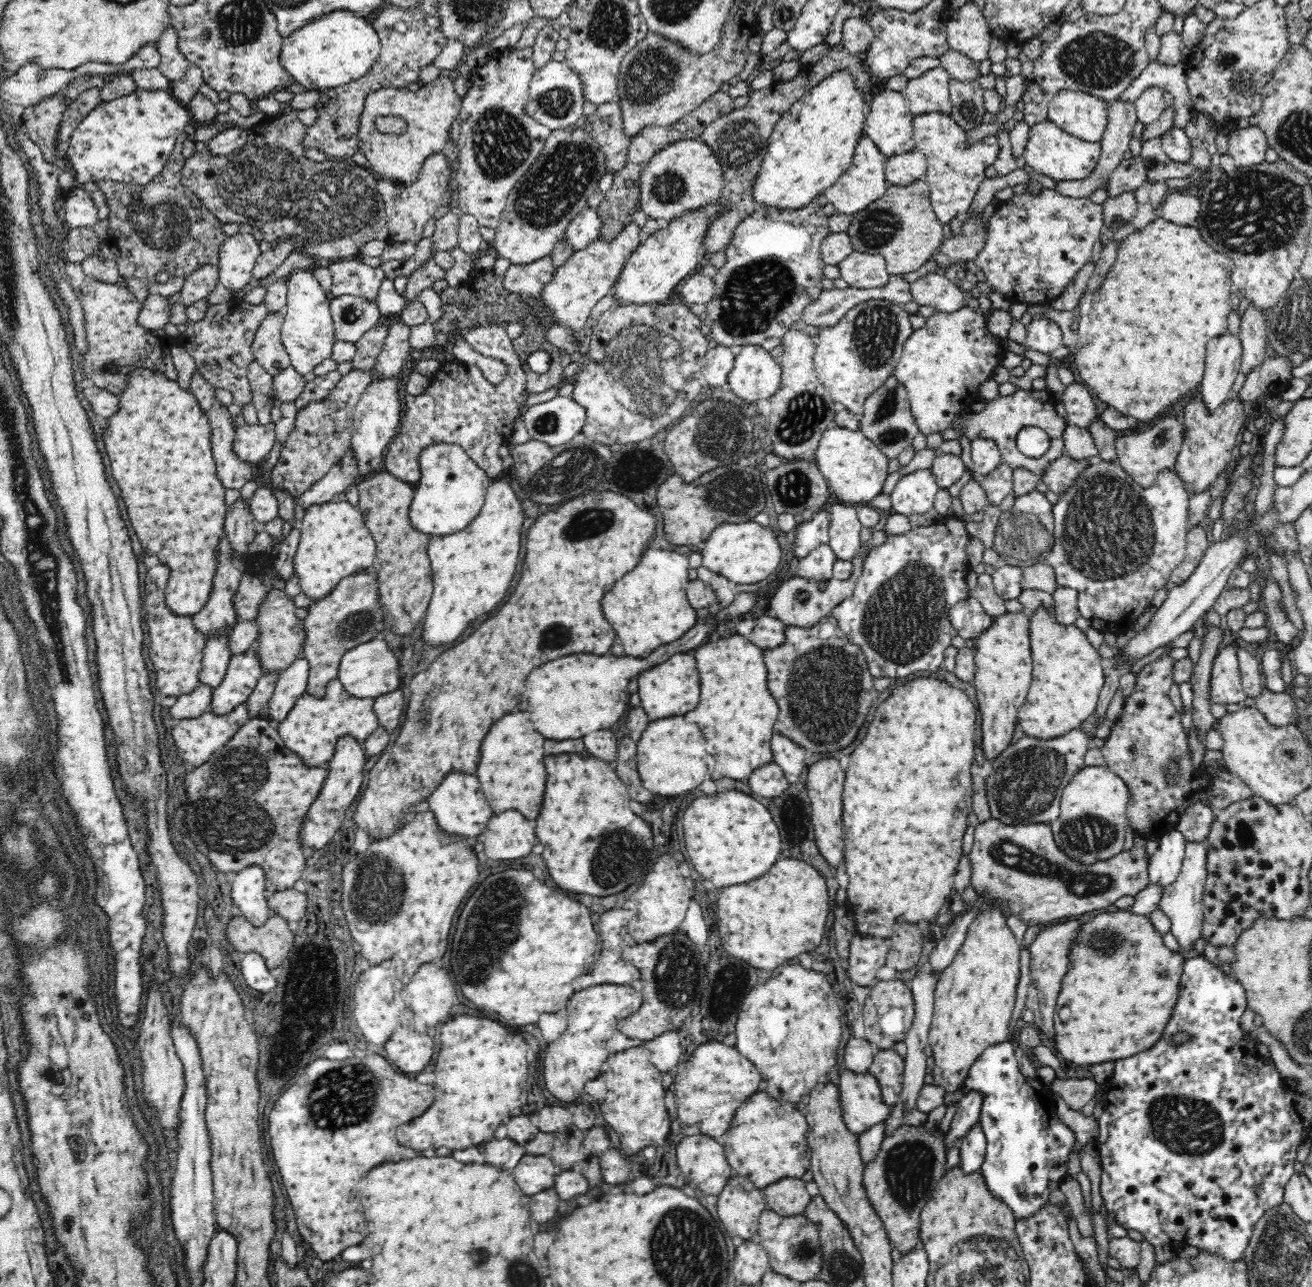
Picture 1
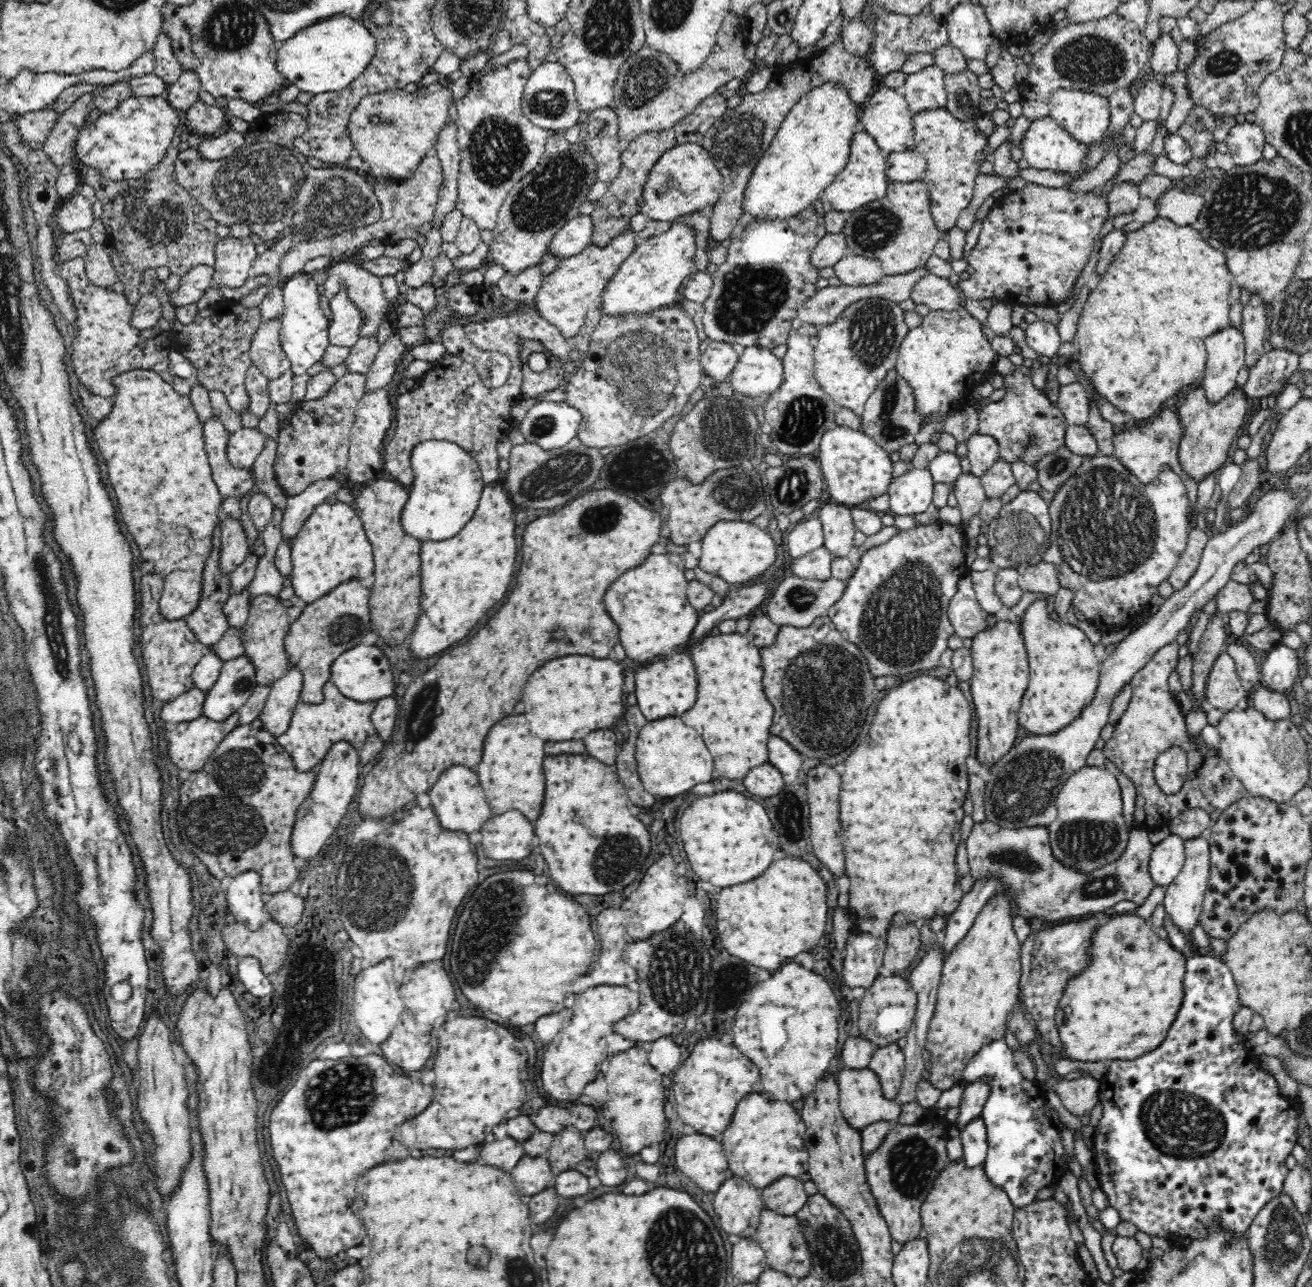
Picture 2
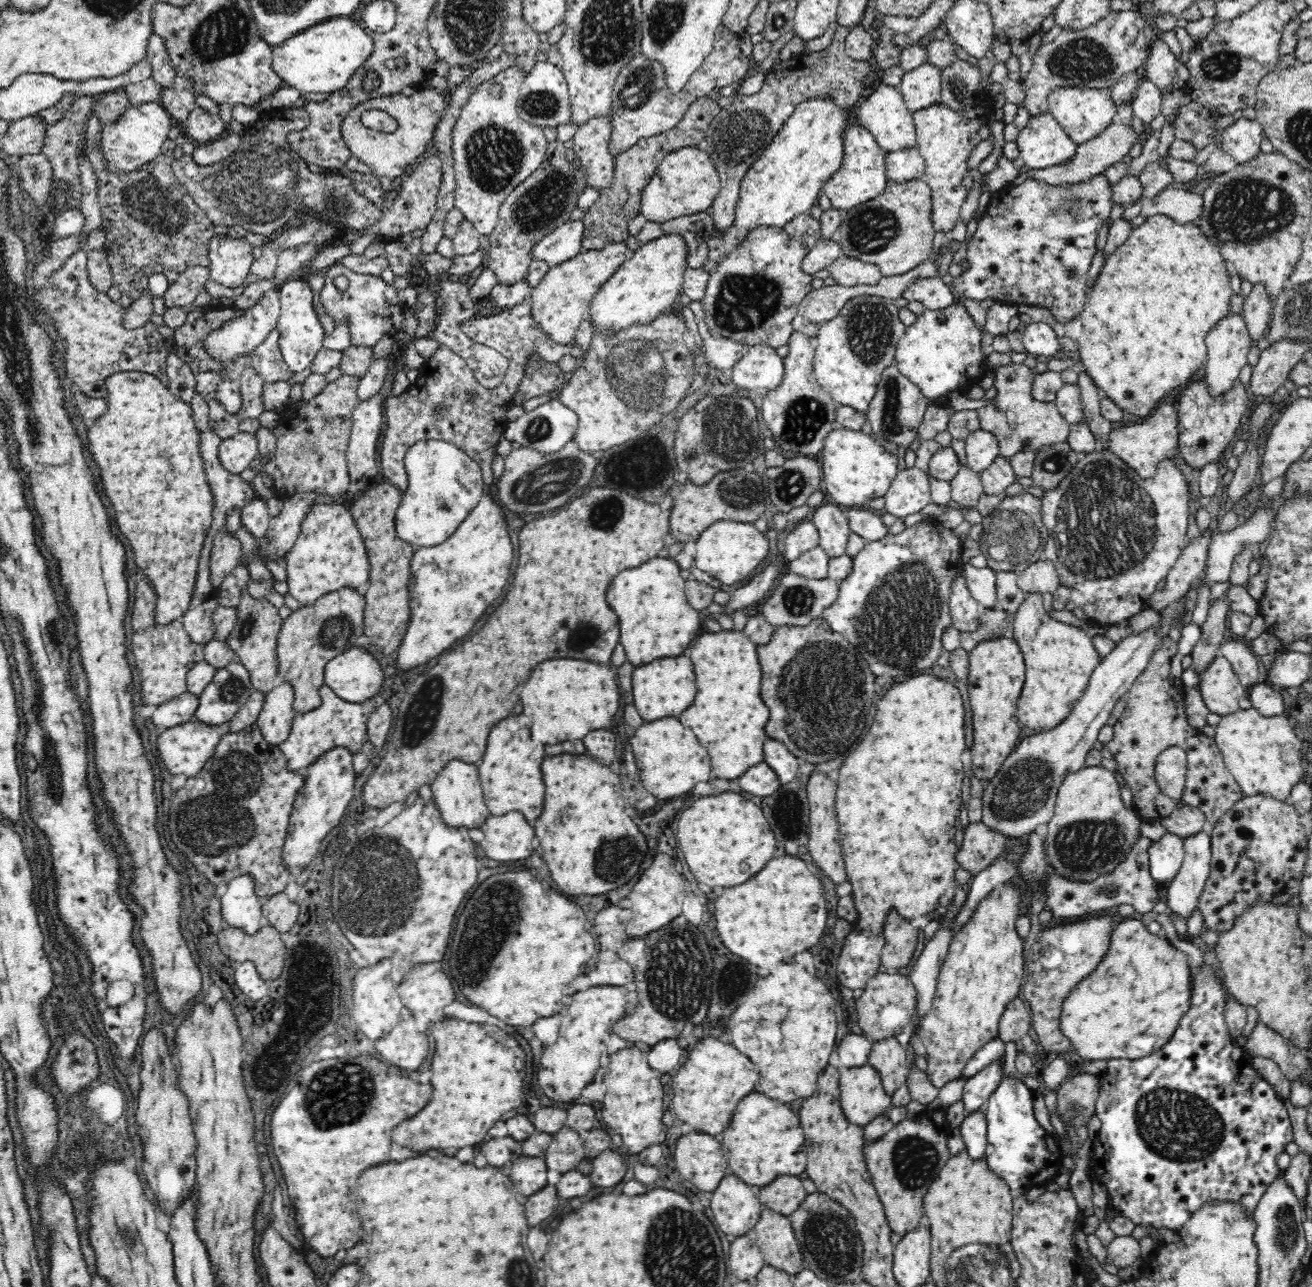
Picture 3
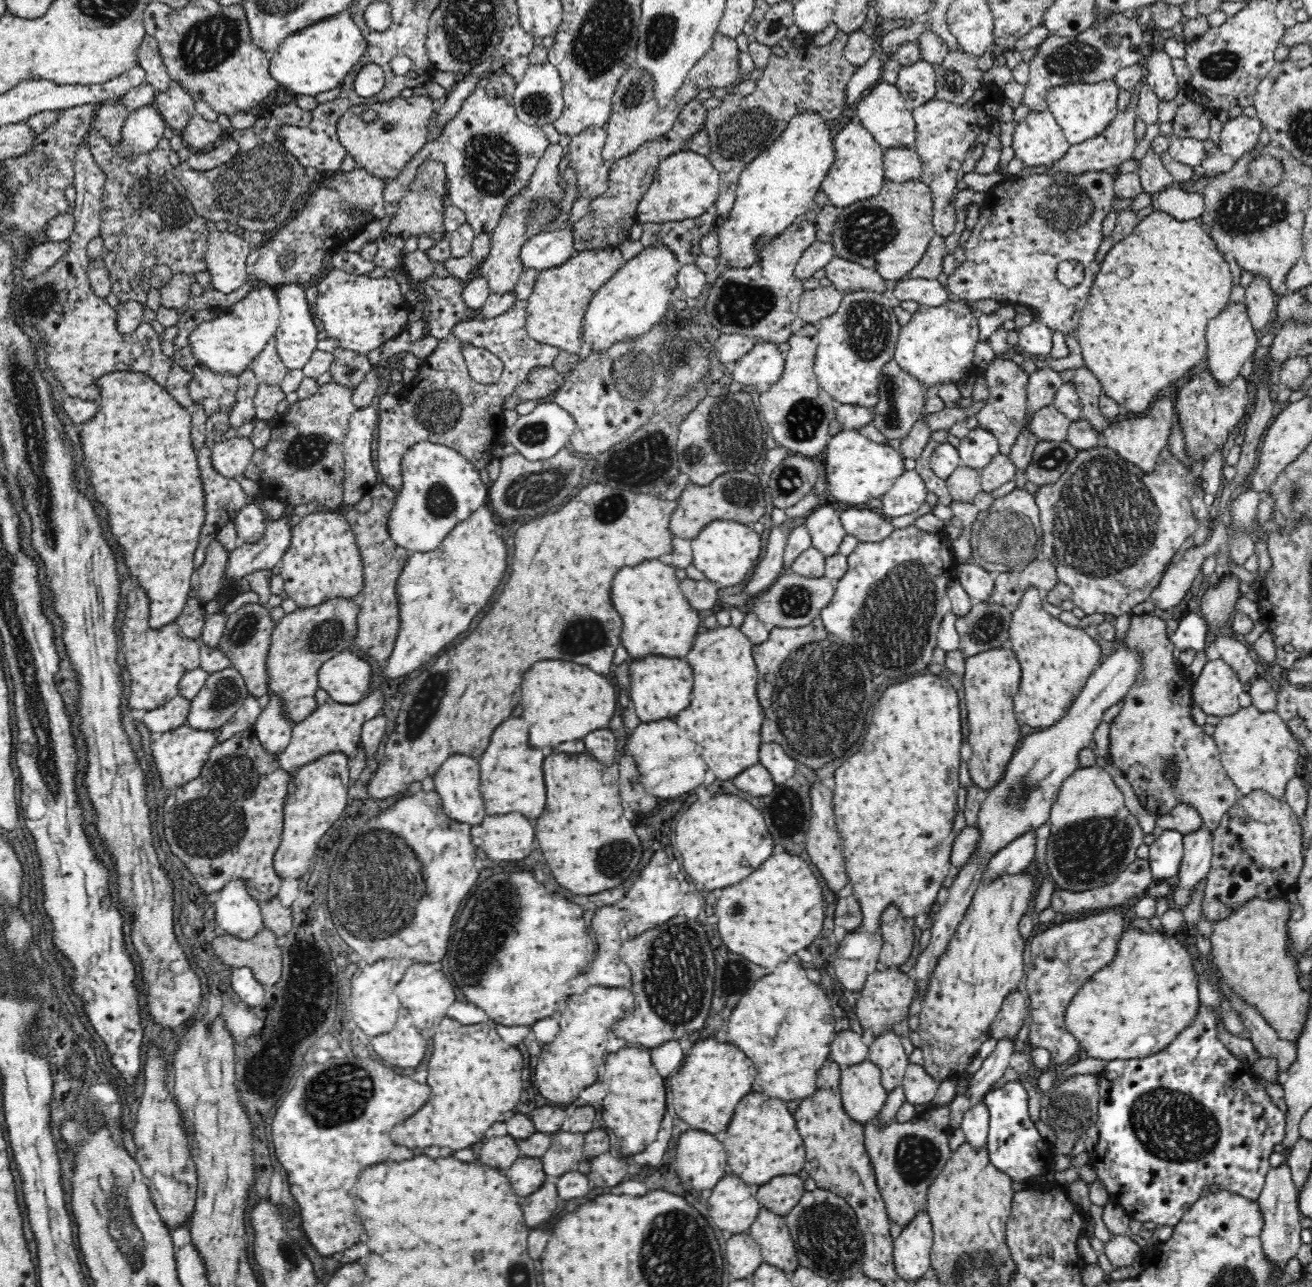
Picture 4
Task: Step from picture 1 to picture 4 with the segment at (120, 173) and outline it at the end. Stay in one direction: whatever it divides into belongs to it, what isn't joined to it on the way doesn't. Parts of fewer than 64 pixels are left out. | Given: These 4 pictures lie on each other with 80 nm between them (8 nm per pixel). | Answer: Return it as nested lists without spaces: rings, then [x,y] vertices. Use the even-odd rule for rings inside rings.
[[[154,104],[141,106],[129,112],[122,127],[124,140],[113,147],[127,156],[148,152],[164,138],[164,128],[166,123]]]

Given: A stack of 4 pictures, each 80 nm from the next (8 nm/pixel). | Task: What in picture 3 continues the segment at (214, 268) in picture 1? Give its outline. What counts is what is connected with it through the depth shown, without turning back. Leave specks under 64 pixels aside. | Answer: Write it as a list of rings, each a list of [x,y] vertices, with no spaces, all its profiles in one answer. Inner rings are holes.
[[[192,267],[181,272],[176,278],[176,282],[169,284],[163,294],[164,305],[172,308],[186,307],[192,304],[209,277],[209,267]]]

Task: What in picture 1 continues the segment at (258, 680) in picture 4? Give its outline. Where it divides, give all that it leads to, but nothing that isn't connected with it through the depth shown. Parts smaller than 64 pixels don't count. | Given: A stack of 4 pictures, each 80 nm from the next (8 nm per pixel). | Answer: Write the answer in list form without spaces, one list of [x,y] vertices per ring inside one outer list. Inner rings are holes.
[[[269,590],[260,600],[258,615],[254,618],[254,623],[258,625],[258,638],[254,640],[251,651],[262,665],[262,676],[279,676],[292,662],[302,659],[302,642],[306,633],[302,629],[302,620],[294,614],[295,610],[292,597],[288,597],[284,591]]]

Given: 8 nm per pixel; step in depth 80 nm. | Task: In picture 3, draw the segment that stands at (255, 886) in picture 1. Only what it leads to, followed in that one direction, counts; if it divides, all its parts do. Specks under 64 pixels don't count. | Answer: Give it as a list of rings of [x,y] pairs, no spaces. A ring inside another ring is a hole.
[[[240,876],[227,884],[226,893],[220,898],[222,920],[250,936],[268,925],[254,888],[253,878]]]

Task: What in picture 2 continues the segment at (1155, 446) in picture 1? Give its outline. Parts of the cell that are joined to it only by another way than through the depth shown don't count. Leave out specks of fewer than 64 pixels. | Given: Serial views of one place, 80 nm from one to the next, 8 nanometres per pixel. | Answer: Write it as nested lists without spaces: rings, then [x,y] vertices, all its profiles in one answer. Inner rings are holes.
[[[1163,410],[1150,422],[1140,427],[1132,427],[1114,434],[1112,440],[1114,445],[1113,455],[1130,470],[1132,475],[1144,484],[1152,483],[1159,476],[1161,466],[1170,465],[1174,473],[1180,476],[1186,488],[1186,497],[1190,503],[1189,523],[1190,530],[1202,526],[1200,514],[1196,512],[1198,501],[1198,483],[1188,474],[1184,473],[1179,459],[1179,444],[1182,438],[1182,427],[1178,416],[1170,410]]]

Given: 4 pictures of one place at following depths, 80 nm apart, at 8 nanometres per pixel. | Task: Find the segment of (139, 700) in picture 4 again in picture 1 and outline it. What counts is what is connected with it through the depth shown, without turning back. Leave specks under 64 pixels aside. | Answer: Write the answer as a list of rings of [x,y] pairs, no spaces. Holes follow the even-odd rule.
[[[162,563],[150,568],[144,580],[143,611],[148,626],[148,658],[154,667],[156,689],[164,696],[190,694],[198,685],[198,670],[203,659],[206,639],[196,630],[190,617],[175,616],[164,603],[170,569]]]

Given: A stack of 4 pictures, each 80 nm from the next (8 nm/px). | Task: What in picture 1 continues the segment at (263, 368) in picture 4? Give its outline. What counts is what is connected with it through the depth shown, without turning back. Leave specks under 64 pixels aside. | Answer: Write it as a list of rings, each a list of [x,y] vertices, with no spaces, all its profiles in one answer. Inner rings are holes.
[[[284,311],[267,313],[256,331],[251,347],[255,362],[272,377],[291,367],[290,357],[281,339],[284,318]]]

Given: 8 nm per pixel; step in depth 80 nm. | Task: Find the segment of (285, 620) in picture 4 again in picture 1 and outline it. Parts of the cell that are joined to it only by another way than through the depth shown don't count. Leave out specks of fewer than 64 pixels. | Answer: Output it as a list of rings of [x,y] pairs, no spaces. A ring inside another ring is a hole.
[[[362,571],[343,578],[328,596],[312,602],[307,608],[308,616],[302,620],[302,629],[306,633],[302,642],[302,659],[308,661],[305,692],[321,699],[325,694],[326,684],[336,679],[342,655],[363,642],[371,641],[386,628],[383,608],[378,601],[376,572]]]

